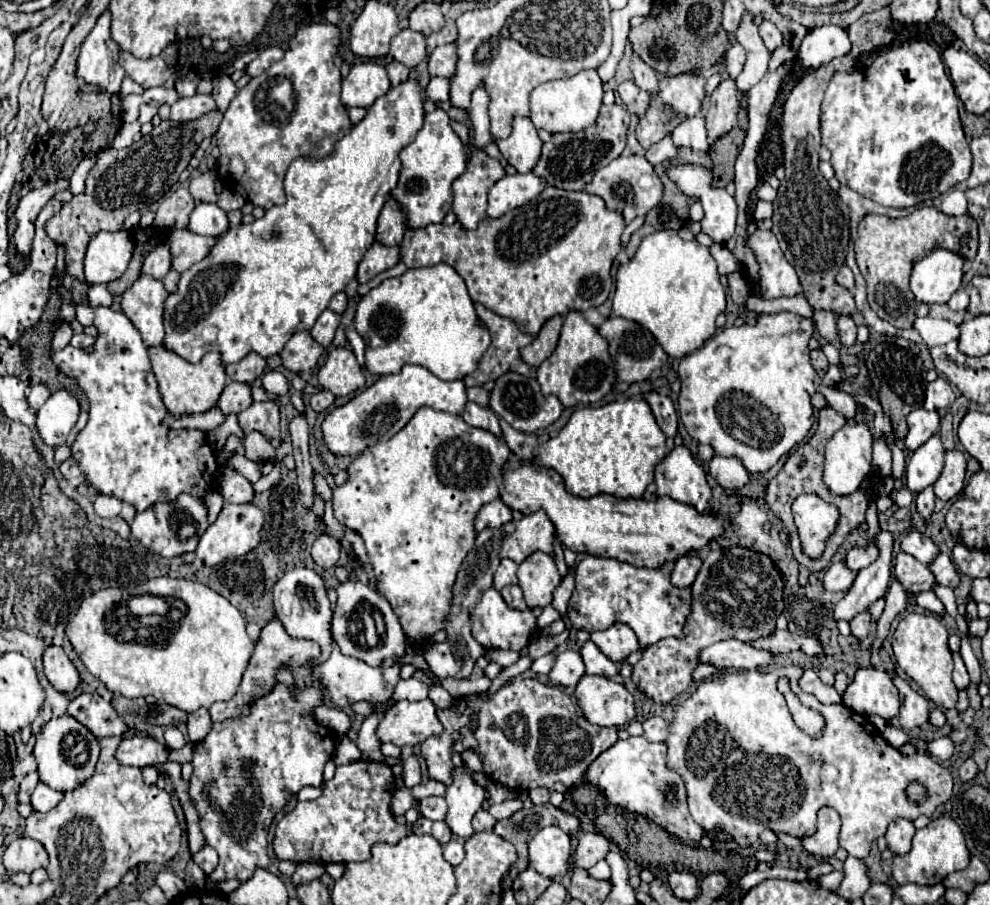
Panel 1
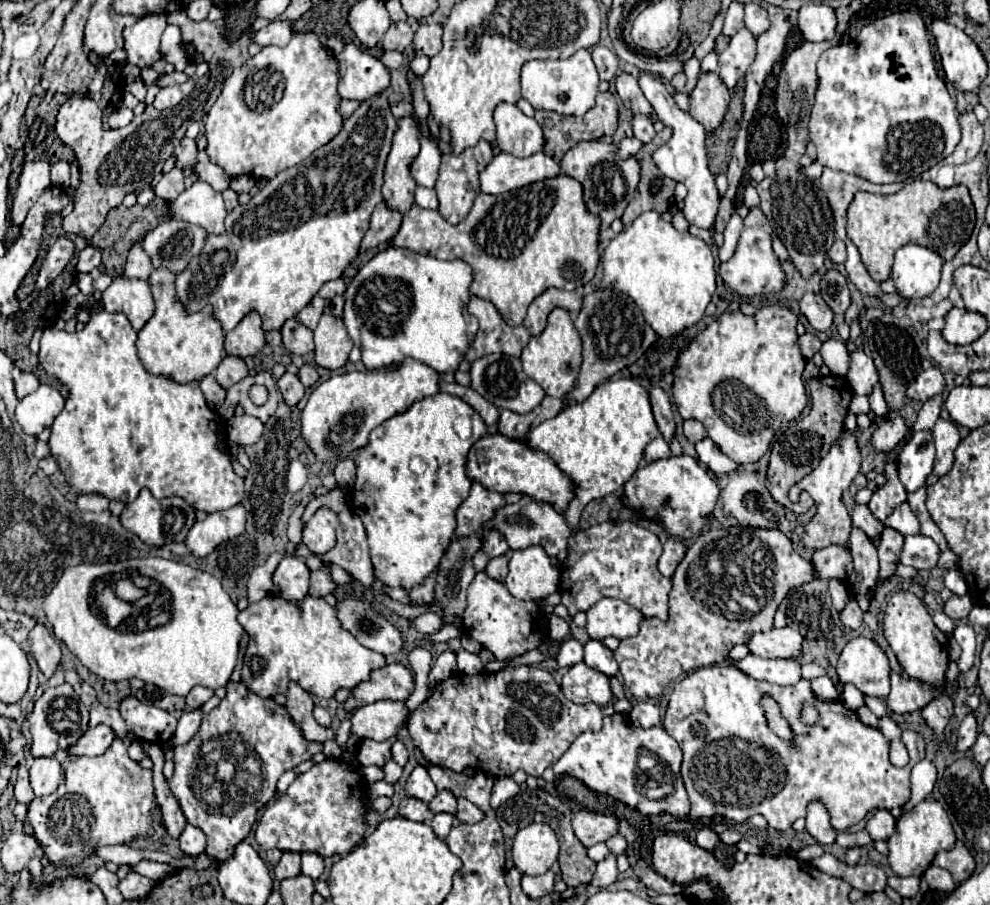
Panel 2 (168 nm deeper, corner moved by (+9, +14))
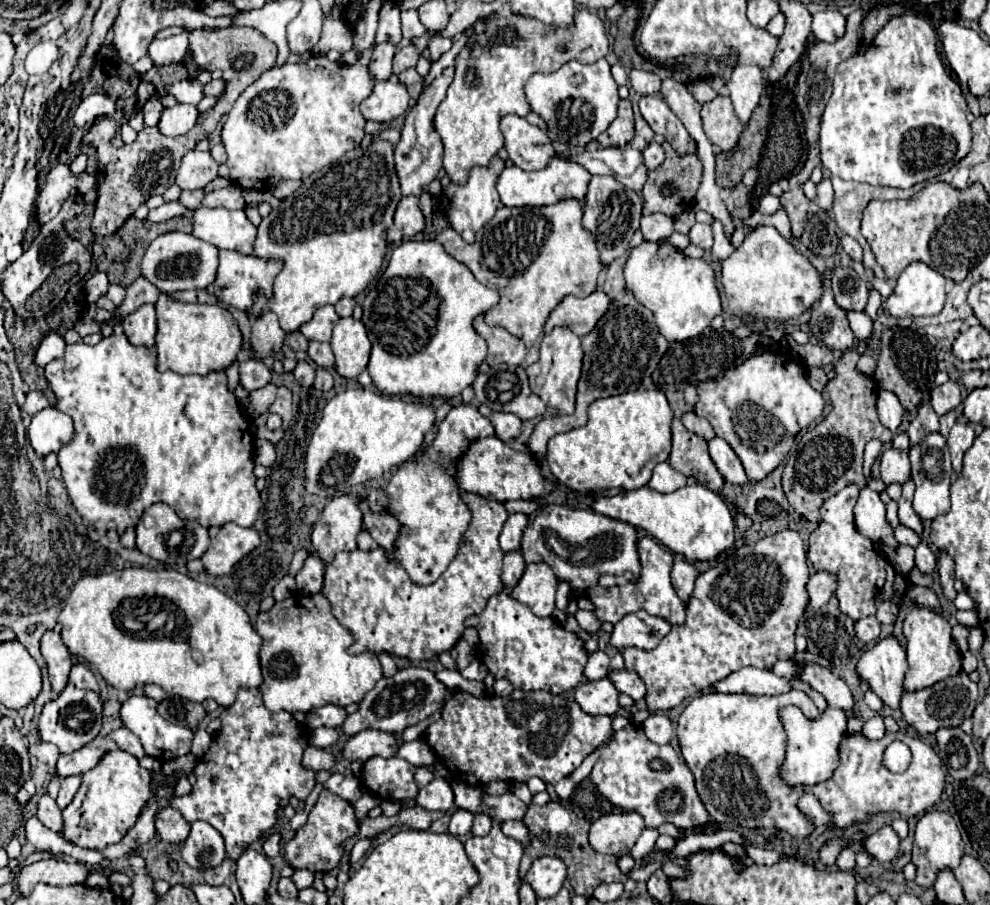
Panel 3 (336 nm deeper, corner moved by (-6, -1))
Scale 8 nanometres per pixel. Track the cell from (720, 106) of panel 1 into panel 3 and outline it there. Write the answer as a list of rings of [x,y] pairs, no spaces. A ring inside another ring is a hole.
[[[718,94],[714,100],[702,106],[702,122],[710,142],[724,152],[738,144],[738,138],[744,130],[744,124],[740,124],[732,108],[732,100],[726,94]]]

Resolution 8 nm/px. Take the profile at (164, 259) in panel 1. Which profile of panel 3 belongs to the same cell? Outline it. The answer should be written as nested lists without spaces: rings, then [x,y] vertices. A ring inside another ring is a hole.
[[[140,276],[140,278],[128,288],[128,294],[126,294],[124,302],[118,306],[116,314],[126,316],[126,314],[134,312],[134,310],[136,310],[138,306],[142,306],[142,304],[154,304],[154,302],[158,300],[158,296],[160,296],[160,290],[158,290],[152,282],[144,280],[144,276]]]

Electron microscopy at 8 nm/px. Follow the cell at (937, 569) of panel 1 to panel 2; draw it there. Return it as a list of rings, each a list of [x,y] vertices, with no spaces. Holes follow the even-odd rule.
[[[907,535],[901,549],[901,563],[915,569],[933,569],[941,551],[925,535]]]

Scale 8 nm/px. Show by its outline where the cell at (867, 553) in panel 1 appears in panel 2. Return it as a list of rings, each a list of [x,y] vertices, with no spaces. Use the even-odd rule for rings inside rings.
[[[831,545],[825,549],[819,549],[813,553],[811,557],[813,563],[813,571],[815,577],[819,579],[849,579],[849,575],[853,573],[853,559],[847,547],[841,545]]]

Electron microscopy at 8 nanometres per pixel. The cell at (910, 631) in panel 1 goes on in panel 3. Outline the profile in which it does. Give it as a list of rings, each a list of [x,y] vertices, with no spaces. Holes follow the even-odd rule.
[[[914,606],[904,618],[904,638],[906,638],[906,654],[908,654],[908,672],[904,680],[904,688],[908,692],[928,688],[948,676],[956,676],[962,670],[962,654],[950,636],[950,624],[934,610],[924,606]]]

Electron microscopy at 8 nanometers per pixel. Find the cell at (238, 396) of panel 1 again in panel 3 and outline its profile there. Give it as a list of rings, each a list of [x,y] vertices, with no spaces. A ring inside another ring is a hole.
[[[248,358],[244,362],[240,362],[240,384],[244,390],[252,392],[258,388],[264,388],[270,382],[270,370],[264,362]]]

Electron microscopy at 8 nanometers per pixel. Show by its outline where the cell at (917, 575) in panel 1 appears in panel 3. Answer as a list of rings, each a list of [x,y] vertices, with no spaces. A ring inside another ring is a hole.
[[[898,526],[896,528],[896,540],[898,540],[898,544],[908,544],[908,546],[912,546],[912,548],[916,548],[918,544],[920,544],[920,538],[918,538],[918,534],[914,532],[914,530],[910,530],[910,528],[906,528],[906,526]]]

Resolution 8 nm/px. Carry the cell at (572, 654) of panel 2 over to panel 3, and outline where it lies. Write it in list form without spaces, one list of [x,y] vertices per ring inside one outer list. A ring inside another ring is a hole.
[[[596,650],[594,654],[588,656],[588,662],[586,662],[586,668],[584,668],[584,676],[588,680],[600,680],[600,678],[606,678],[610,666],[608,666],[610,658],[602,652],[602,650]]]

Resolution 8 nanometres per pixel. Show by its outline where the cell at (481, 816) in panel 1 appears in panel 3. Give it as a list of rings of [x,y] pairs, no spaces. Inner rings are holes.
[[[476,814],[474,816],[474,826],[472,826],[474,836],[486,836],[490,832],[490,828],[492,828],[490,816],[486,816],[486,814]]]

